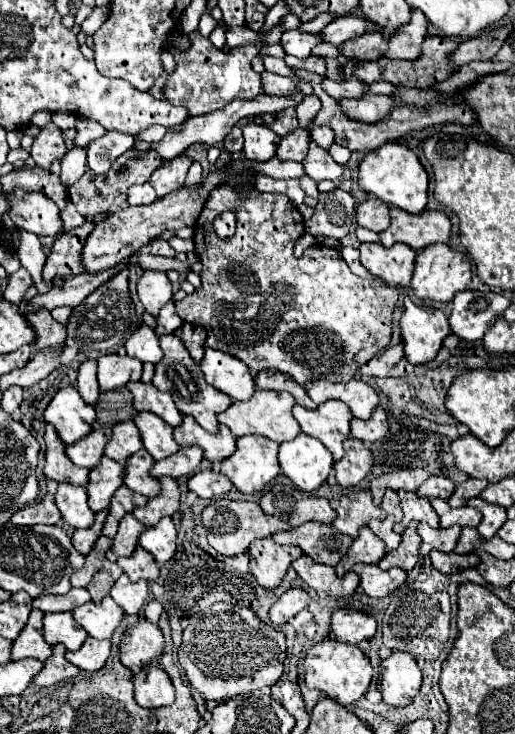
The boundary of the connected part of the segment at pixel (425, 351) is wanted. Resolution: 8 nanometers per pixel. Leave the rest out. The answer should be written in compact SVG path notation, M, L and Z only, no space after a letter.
M411 300L405 302L399 328L405 346L405 358L411 364L431 362L437 356L443 338L451 332L443 310L433 306L415 306Z

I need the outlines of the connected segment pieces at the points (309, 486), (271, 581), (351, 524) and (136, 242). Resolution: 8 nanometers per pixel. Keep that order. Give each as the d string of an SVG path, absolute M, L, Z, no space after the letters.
M299 434L295 440L281 444L279 464L299 490L313 492L325 484L333 468L333 456L317 438Z
M271 538L257 540L249 550L251 572L257 578L259 586L273 590L281 584L293 560L297 560L303 552L297 546L279 546Z
M351 492L341 498L337 506L337 518L331 522L339 532L357 538L357 532L363 524L367 524L371 518L385 520L385 510L381 506L373 504L371 492Z
M181 188L149 206L133 206L109 214L101 222L97 222L95 230L89 234L87 244L83 248L83 266L87 268L87 272L101 272L119 266L123 260L133 256L141 246L159 238L165 230L175 232L183 226L193 226L199 212L203 210L203 204L205 200L201 198L201 188L195 190Z

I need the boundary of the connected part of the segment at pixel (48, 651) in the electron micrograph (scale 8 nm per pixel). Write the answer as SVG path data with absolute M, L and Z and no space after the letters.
M35 608L31 610L27 626L19 634L19 638L13 642L13 648L11 648L13 660L37 658L45 662L53 654L53 648L43 640L43 624L41 624L43 616L45 614L41 610L35 610Z

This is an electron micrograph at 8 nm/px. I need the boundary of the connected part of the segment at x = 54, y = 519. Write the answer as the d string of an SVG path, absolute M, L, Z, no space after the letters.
M47 494L41 502L37 504L31 504L31 506L25 506L21 508L19 512L13 514L11 522L15 526L35 526L35 524L59 524L61 520L61 514L55 506L55 500L53 500L53 494Z

